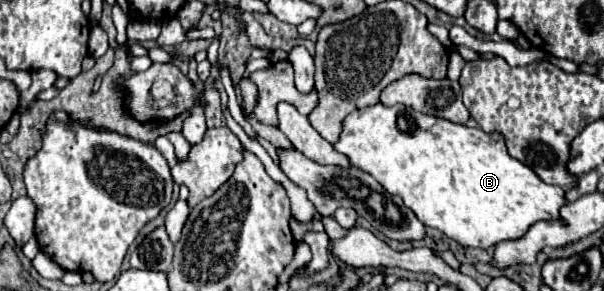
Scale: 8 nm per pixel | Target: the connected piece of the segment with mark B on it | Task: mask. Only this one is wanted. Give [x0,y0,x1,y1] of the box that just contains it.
[335,102,567,248]

